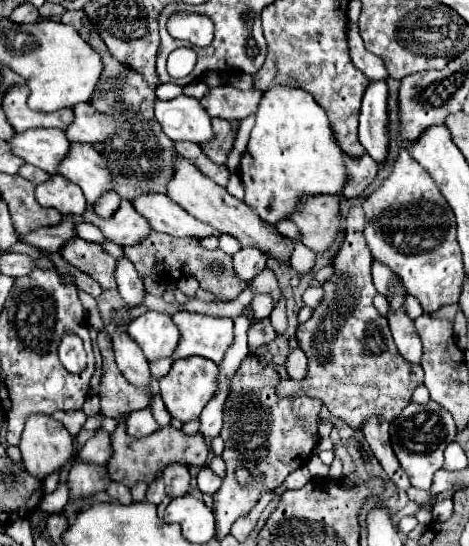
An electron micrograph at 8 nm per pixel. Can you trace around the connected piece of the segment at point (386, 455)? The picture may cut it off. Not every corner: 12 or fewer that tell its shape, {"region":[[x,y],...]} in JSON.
{"region":[[369,418],[361,432],[387,476],[409,488],[389,442],[389,424]]}

